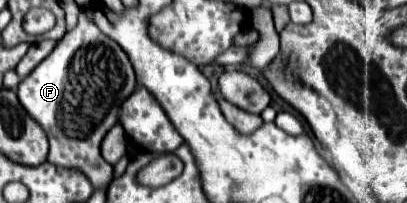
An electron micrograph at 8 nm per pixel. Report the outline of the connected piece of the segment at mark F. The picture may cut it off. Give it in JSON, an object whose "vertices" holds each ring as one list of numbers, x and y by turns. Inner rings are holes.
{"vertices":[[80,17,78,25,56,43,54,51,20,81,16,93,22,107,48,135,48,163,78,169,96,187,108,185,108,177,112,177,112,167,100,157,100,141,116,125,120,105,132,95,136,85,134,69,124,49,86,17]]}

